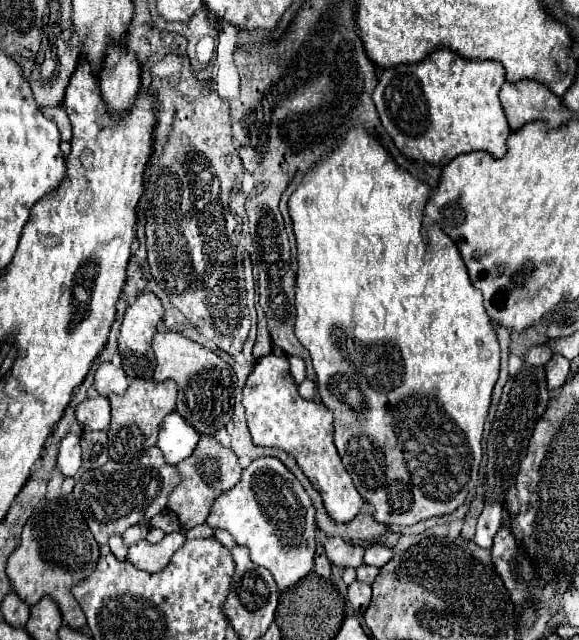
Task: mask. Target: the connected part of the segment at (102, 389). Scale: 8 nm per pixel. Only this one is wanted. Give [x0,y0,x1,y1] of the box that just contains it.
[94,362,128,396]

